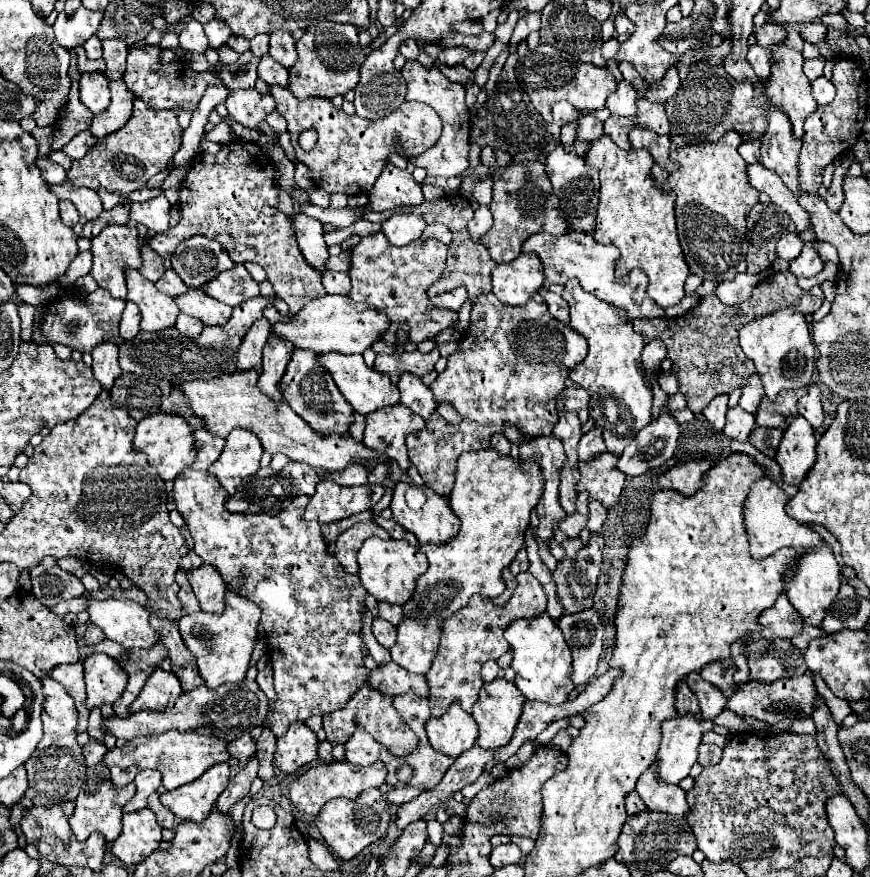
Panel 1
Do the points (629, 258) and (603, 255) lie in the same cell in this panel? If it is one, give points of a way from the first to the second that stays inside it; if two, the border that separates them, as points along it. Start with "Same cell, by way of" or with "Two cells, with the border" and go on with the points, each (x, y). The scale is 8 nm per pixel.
Two cells, with the border (594, 238), (596, 239), (596, 242), (599, 242), (600, 244), (612, 245), (613, 247), (617, 248), (618, 257), (615, 267), (615, 275), (617, 277)

